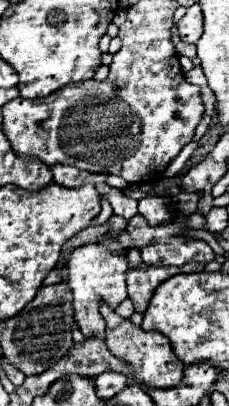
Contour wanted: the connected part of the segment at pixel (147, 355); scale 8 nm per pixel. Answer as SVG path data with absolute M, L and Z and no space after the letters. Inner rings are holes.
M105 303L101 305L101 315L107 323L107 347L109 351L125 361L127 365L131 365L133 373L131 373L131 379L139 385L147 385L147 387L155 387L155 389L169 389L169 387L175 387L181 379L183 379L183 369L185 365L177 359L177 355L173 353L171 349L171 343L169 339L159 333L159 331L143 331L141 327L135 327L131 321L119 317L111 307L107 307Z

